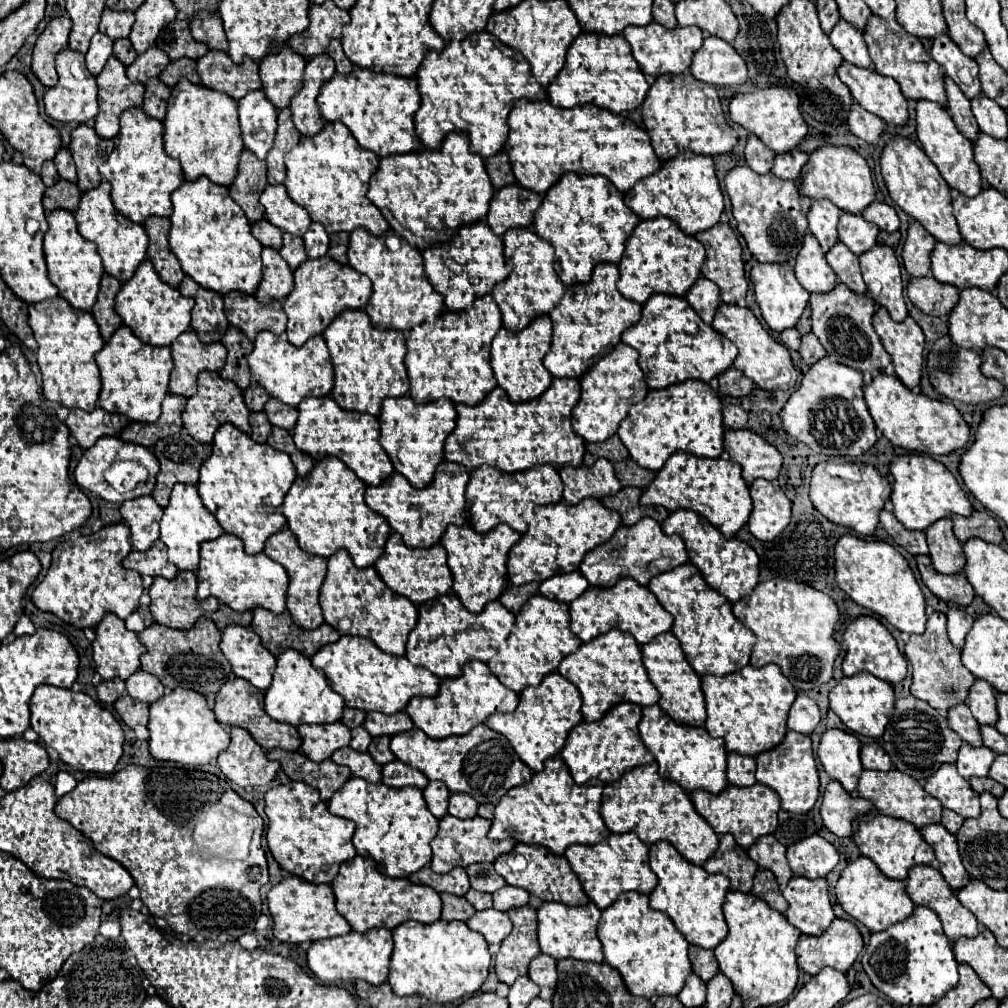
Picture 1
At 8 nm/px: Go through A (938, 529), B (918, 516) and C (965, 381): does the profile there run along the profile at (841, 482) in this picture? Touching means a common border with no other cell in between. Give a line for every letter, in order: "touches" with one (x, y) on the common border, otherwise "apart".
A: apart
B: touches (891, 488)
C: apart

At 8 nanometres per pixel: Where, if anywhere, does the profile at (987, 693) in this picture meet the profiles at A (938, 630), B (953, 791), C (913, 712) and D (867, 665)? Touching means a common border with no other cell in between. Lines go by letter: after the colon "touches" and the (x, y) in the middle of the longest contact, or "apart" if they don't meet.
A: touches (969, 691)
B: apart
C: apart
D: apart

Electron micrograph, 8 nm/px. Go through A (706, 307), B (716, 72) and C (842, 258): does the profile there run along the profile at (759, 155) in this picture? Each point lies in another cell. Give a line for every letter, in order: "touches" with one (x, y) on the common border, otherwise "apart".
A: apart
B: apart
C: apart

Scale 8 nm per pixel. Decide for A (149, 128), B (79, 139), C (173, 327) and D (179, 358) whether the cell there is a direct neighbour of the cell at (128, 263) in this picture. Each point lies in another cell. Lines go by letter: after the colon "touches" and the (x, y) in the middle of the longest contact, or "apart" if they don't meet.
A: touches (115, 207)
B: touches (92, 188)
C: touches (134, 272)
D: apart

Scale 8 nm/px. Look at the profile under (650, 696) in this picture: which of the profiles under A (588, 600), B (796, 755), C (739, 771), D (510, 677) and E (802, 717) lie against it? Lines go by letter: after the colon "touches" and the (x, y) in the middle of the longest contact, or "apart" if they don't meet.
A: touches (619, 630)
B: apart
C: apart
D: touches (567, 656)
E: apart

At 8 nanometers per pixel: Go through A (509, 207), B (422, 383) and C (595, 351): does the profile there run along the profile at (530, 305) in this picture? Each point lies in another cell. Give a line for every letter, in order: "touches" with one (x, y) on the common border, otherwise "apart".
A: touches (514, 228)
B: touches (497, 308)
C: touches (559, 301)

